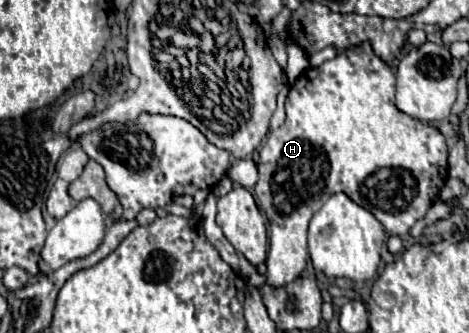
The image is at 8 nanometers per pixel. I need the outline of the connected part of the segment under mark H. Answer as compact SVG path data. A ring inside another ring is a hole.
M359 46L347 48L341 54L337 54L337 58L333 58L333 60L329 60L329 62L317 66L317 68L309 68L307 72L303 72L303 76L299 76L297 82L289 90L289 96L285 100L285 112L287 112L287 118L281 124L281 128L269 132L265 144L261 144L261 148L259 148L259 162L257 162L259 182L255 184L257 200L259 200L261 208L267 214L269 228L271 228L269 252L267 252L267 260L265 260L265 266L267 266L265 284L271 286L271 288L281 288L281 286L293 282L305 270L305 264L307 264L307 258L309 258L309 254L307 254L307 226L309 226L309 220L327 202L327 198L331 194L345 192L355 204L369 210L385 226L387 234L407 236L409 230L413 228L413 224L419 218L423 218L425 212L429 210L429 206L437 200L437 196L439 196L439 192L441 192L441 188L443 188L443 184L447 180L447 142L445 142L445 136L437 128L433 128L431 124L423 124L421 120L415 120L415 118L403 114L395 106L395 74L393 74L393 70L379 56L375 56L375 54L369 56Z

